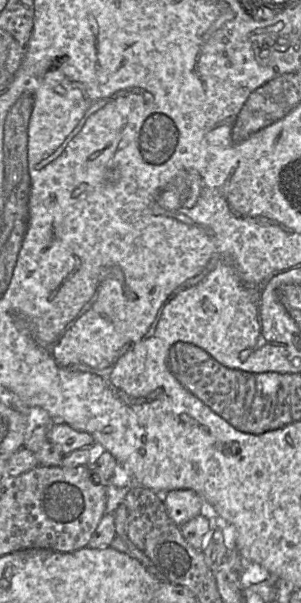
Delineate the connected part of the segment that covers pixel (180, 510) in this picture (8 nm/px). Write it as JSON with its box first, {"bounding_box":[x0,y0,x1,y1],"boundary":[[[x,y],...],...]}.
{"bounding_box":[161,489,205,526],"boundary":[[[190,489],[170,490],[161,496],[164,497],[163,503],[168,516],[177,526],[200,514],[205,504],[204,500]]]}

